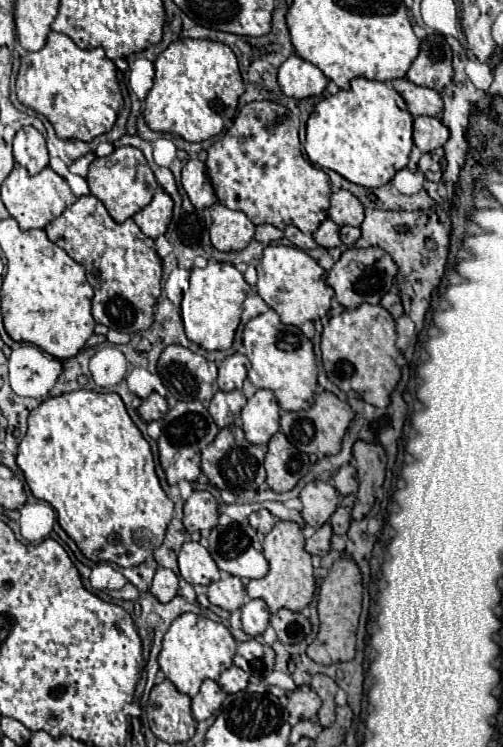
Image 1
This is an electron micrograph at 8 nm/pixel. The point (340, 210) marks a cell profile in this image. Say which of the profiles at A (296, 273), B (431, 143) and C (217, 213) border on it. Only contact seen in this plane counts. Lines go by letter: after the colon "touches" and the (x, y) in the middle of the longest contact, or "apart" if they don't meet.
A: apart
B: apart
C: apart

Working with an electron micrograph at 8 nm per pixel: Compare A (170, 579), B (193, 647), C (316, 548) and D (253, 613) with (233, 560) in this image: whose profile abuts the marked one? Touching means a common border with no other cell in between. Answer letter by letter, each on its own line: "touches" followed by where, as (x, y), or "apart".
A: apart
B: apart
C: apart
D: apart

